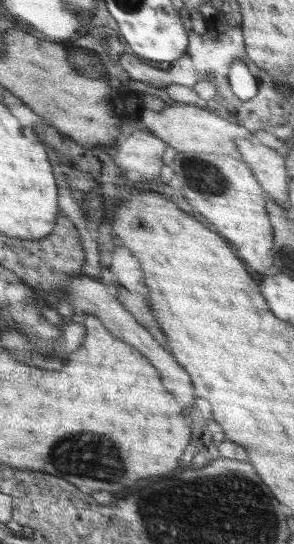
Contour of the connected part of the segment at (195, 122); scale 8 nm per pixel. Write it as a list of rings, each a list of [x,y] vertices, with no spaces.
[[[173,103],[160,111],[144,108],[139,121],[149,132],[161,138],[178,152],[209,152],[241,160],[241,154],[234,144],[235,138],[252,140],[252,133],[238,123],[231,123],[220,116],[193,104]]]

